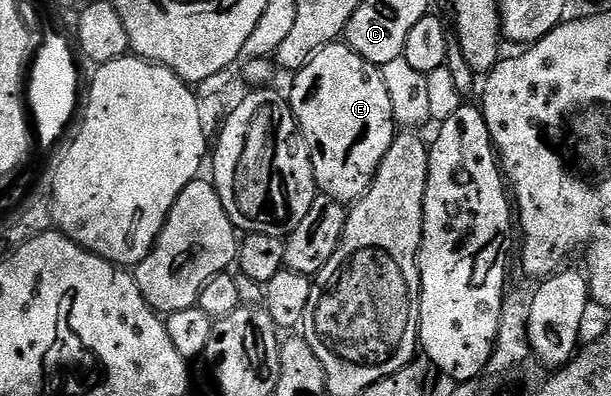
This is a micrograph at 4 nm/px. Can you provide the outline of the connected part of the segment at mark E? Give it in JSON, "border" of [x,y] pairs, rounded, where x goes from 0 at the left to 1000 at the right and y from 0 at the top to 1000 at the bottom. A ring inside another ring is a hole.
{"border":[[[566,106],[535,111],[511,141],[493,179],[481,184],[473,230],[476,283],[489,306],[489,333],[512,409],[516,472],[524,487],[556,510],[591,503],[610,460],[637,369],[646,356],[650,316],[643,268],[637,258],[637,227],[624,197],[620,172],[584,136]]]}

